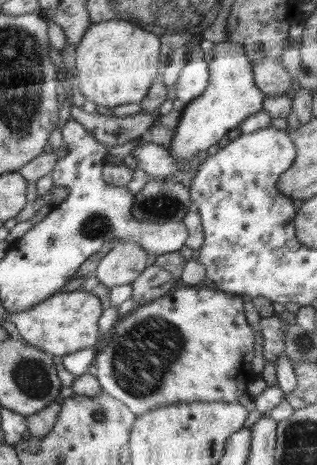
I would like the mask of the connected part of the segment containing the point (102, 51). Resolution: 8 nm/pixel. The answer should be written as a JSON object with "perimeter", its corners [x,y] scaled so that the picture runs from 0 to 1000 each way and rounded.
{"perimeter":[[[356,41],[328,49],[287,52],[252,92],[237,101],[240,176],[265,213],[306,226],[353,232],[397,222],[442,222],[461,206],[514,138],[505,123],[505,82],[416,52],[397,41]]]}

